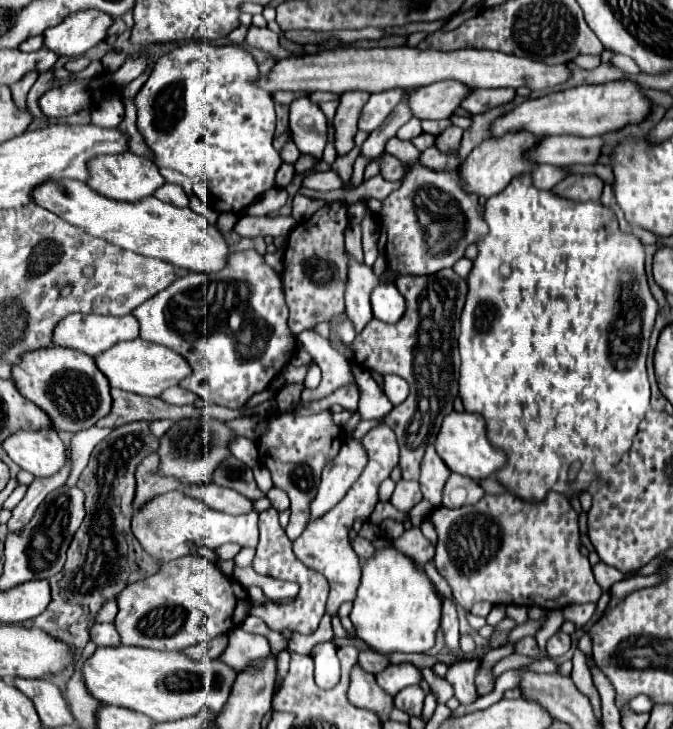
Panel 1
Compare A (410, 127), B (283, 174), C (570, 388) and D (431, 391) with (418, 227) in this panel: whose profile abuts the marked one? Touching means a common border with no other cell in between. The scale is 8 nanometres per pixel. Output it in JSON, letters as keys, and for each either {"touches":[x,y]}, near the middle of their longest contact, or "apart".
{"A":{"touches":[402,139]},"B":"apart","C":{"touches":[485,224]},"D":{"touches":[422,275]}}

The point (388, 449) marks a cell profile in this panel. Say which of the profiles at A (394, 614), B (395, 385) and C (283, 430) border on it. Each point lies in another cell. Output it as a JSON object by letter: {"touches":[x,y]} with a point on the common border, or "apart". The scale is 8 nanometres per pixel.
{"A":{"touches":[359,580]},"B":"apart","C":{"touches":[302,531]}}

